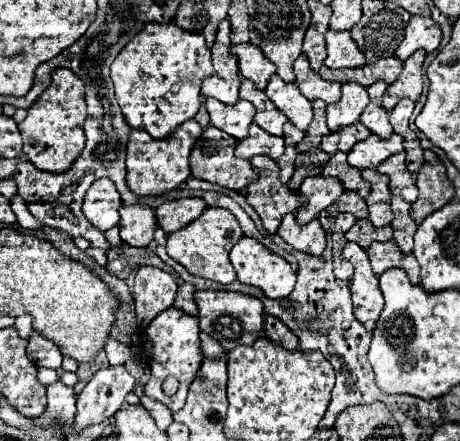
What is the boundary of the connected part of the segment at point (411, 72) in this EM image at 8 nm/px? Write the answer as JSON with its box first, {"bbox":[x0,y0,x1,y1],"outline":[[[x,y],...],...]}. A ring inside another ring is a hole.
{"bbox":[383,49,425,111],"outline":[[[419,49],[415,51],[405,63],[403,63],[403,73],[401,77],[391,83],[385,91],[385,97],[383,97],[383,107],[387,111],[391,111],[403,97],[411,99],[411,101],[417,101],[421,97],[421,91],[423,91],[423,61],[425,61],[425,51]]]}

